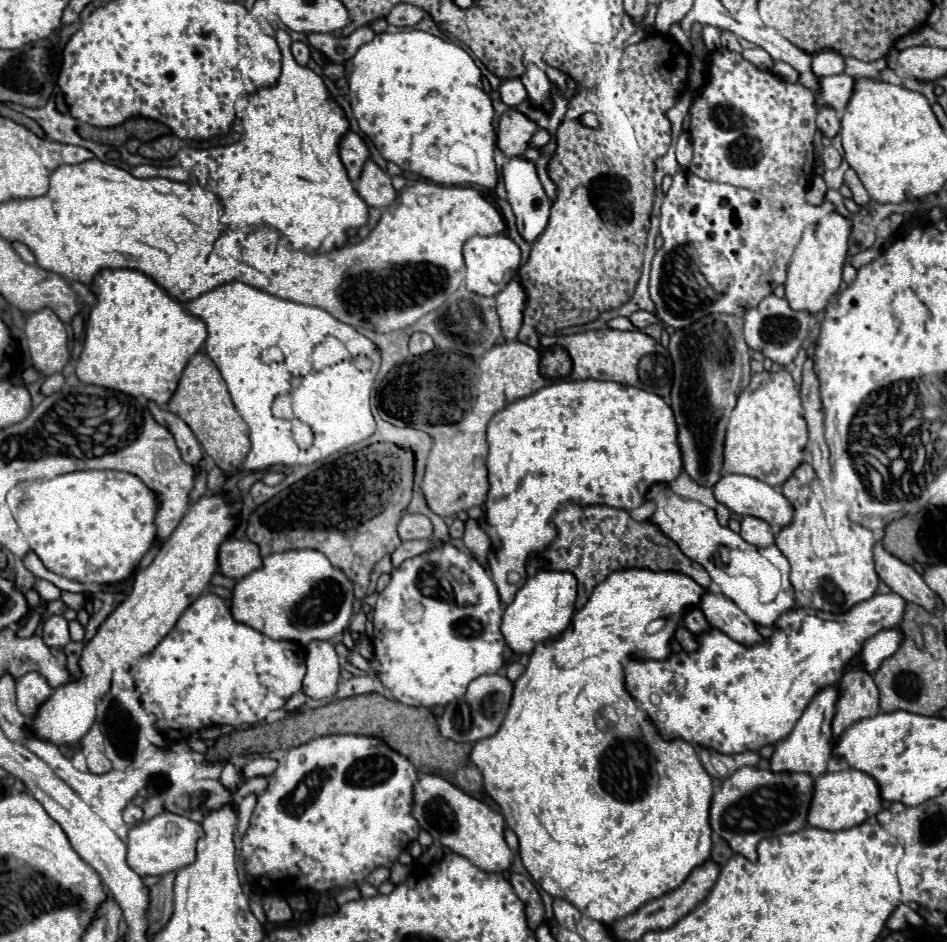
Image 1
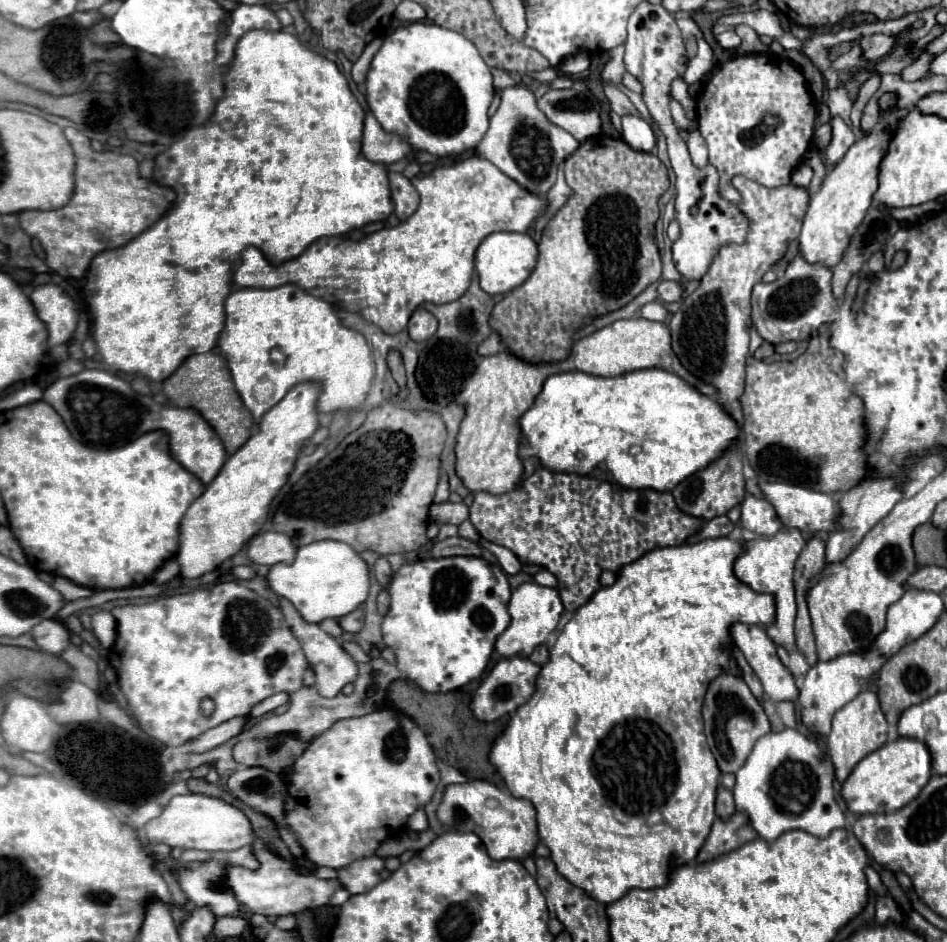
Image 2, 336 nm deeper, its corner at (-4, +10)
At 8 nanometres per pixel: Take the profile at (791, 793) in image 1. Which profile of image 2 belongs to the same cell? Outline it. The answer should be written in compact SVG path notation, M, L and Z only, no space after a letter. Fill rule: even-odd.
M795 728L765 734L735 776L735 806L749 814L753 828L765 840L775 840L787 830L805 830L825 838L831 830L845 826L845 812L837 804L833 790L835 768L831 756L809 734ZM781 768L785 768L787 778L783 778Z

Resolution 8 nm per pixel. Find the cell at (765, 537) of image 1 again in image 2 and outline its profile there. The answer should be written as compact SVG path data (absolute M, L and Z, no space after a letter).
M751 494L741 504L741 526L761 536L773 536L783 528L773 504Z

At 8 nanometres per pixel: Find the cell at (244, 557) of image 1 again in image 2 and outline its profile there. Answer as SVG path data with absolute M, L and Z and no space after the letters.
M261 532L249 542L249 558L255 564L279 564L293 562L297 554L297 546L283 532Z

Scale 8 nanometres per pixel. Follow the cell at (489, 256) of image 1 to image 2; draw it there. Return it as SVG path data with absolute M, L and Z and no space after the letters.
M495 232L489 234L481 242L475 254L475 268L479 272L479 284L491 296L507 294L513 288L521 286L533 272L535 264L537 264L537 244L528 233Z

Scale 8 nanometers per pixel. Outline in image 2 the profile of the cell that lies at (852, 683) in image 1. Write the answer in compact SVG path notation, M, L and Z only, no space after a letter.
M861 690L855 700L845 704L837 714L833 716L833 730L827 738L827 748L835 764L837 780L843 784L847 776L853 772L857 762L861 762L867 754L877 750L887 742L887 720L881 712L877 694L873 690Z

